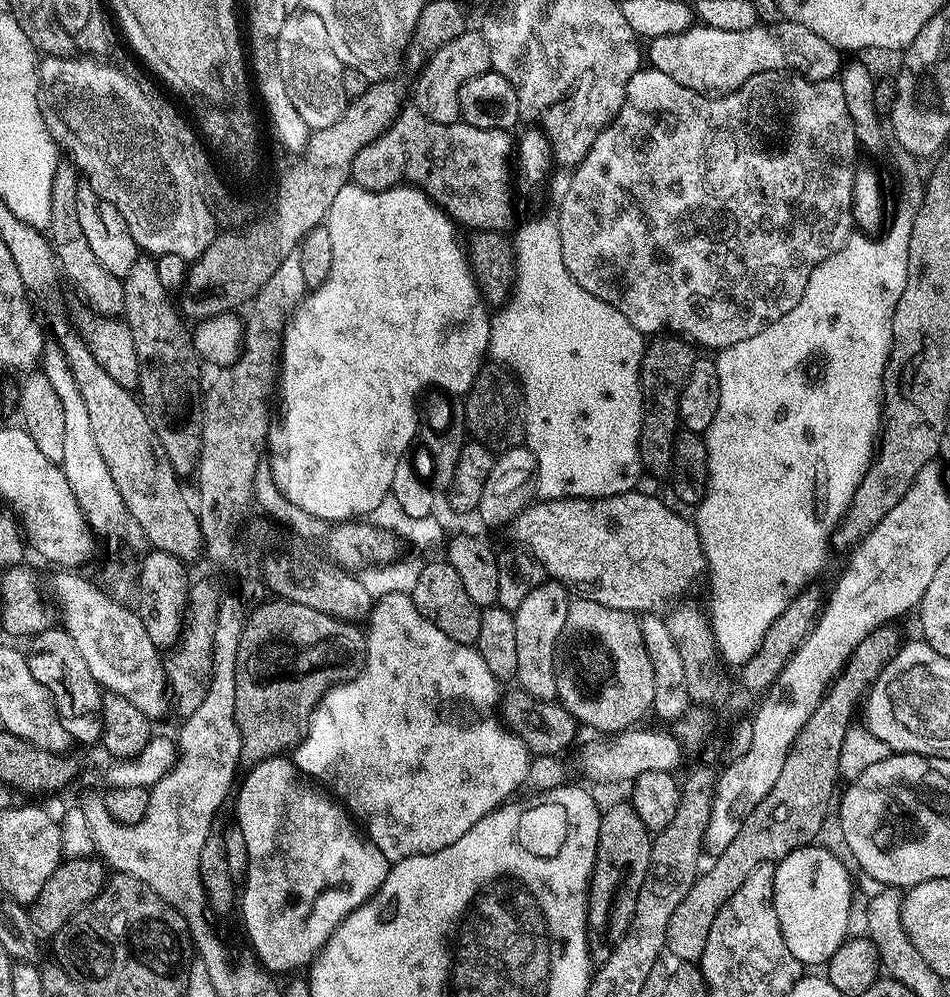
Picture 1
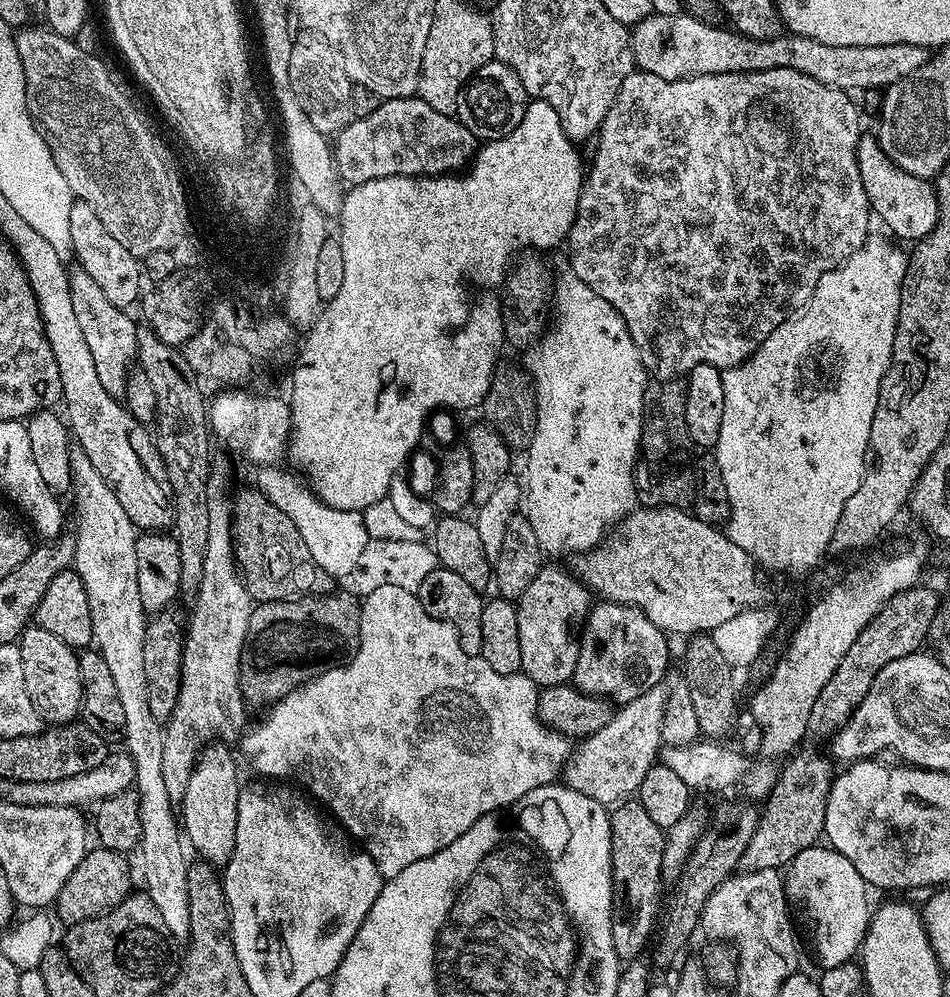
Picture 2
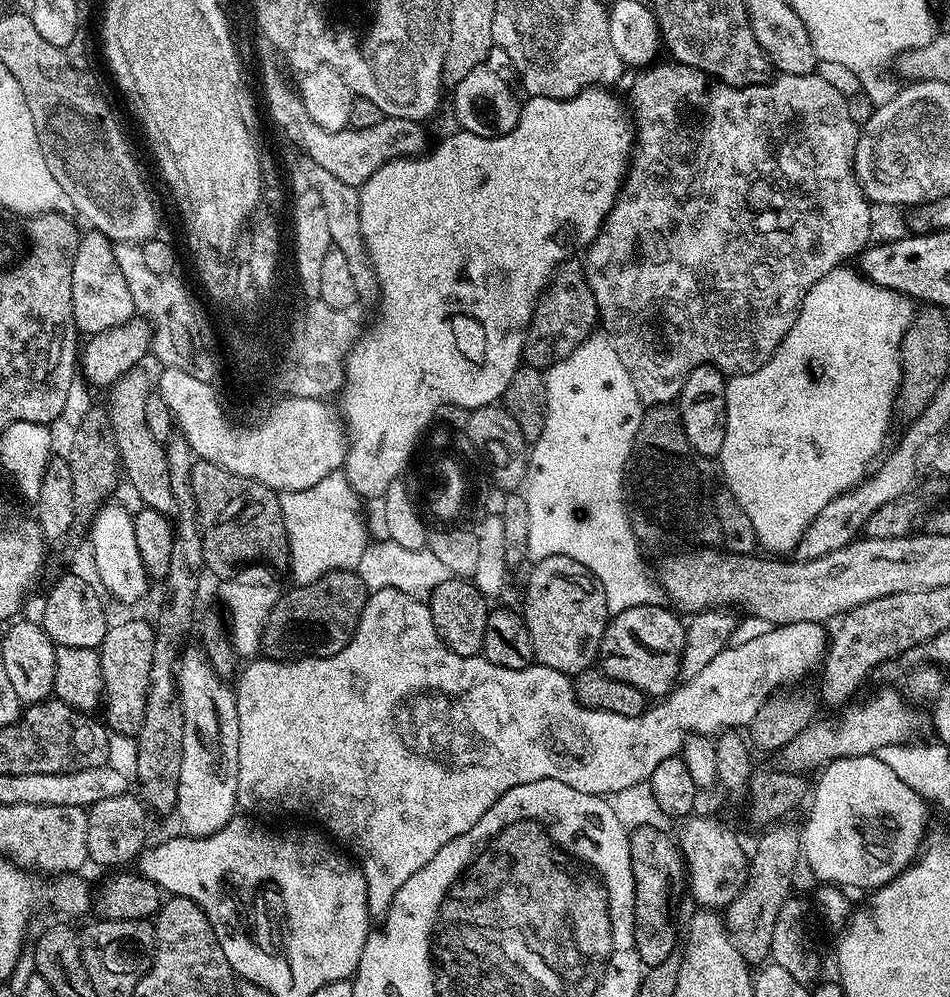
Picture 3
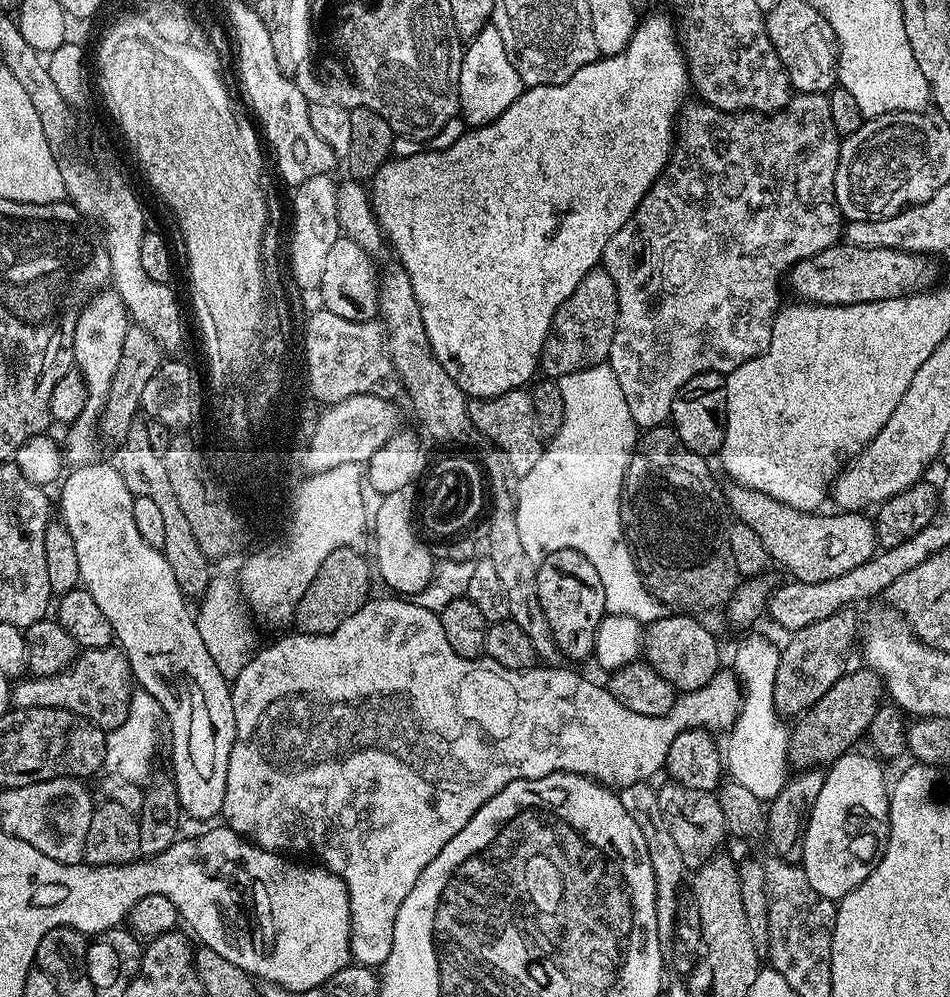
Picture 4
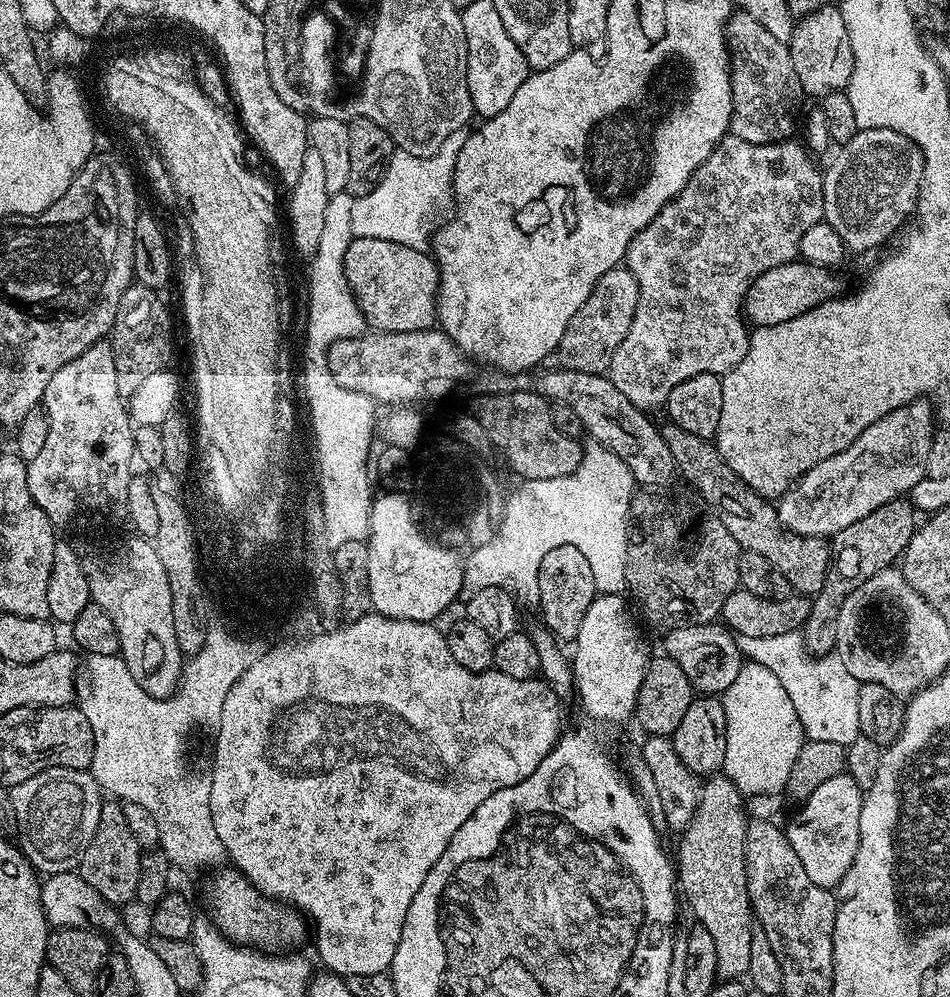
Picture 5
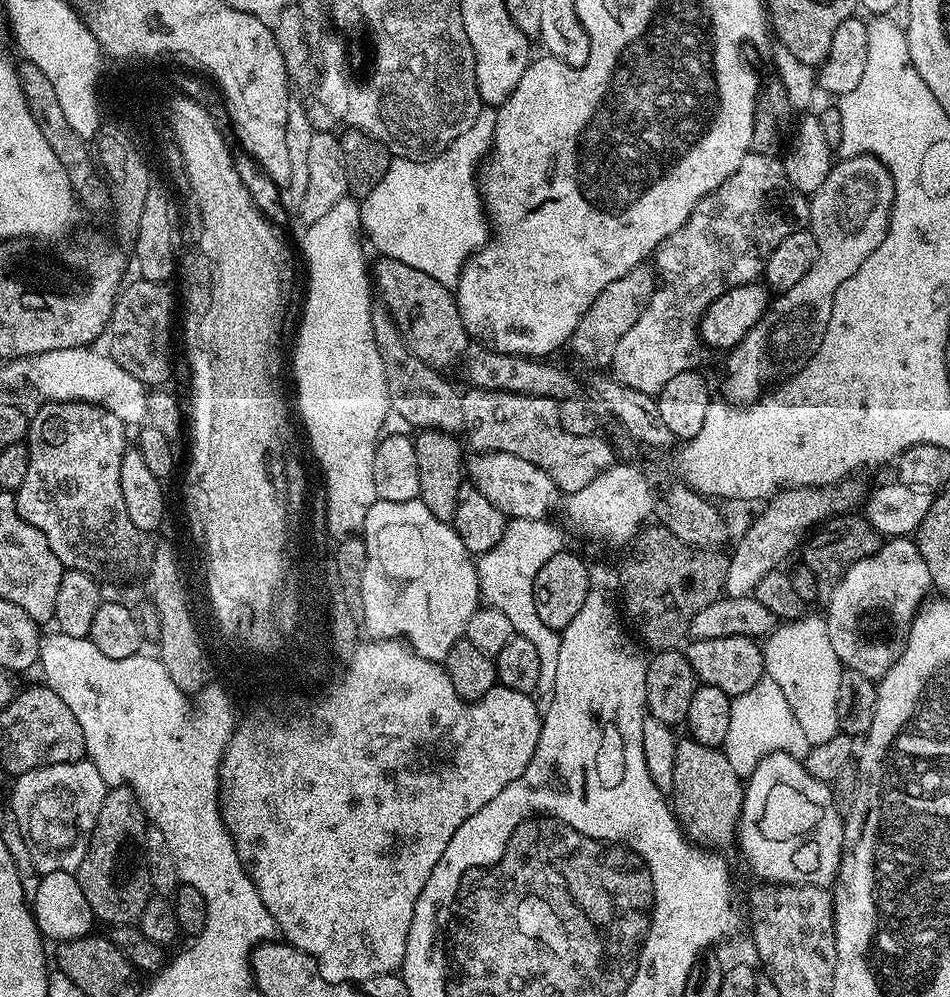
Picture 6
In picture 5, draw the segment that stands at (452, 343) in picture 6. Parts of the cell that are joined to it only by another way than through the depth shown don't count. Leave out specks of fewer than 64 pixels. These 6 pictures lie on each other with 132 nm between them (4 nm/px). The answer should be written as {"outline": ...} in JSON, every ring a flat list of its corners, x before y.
{"outline":[[355,237,350,242,344,258,344,273,348,289,352,292,352,297,356,300,356,305,361,314,364,315,364,323,372,332,421,332,423,328,433,327,437,323,436,296,440,292,440,269,436,266,436,261,427,251,402,246,398,242,386,242,386,238,362,238]]}

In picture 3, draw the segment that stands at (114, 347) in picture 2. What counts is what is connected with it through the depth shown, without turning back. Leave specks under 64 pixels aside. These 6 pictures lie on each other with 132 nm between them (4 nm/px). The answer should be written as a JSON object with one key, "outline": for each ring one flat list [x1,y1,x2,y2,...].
{"outline":[[137,366,122,374,108,393,106,407,112,433,116,439,116,449,120,452,120,462,123,475,128,476,134,491,140,495,140,504,145,508,153,508,171,517,176,512,172,502,170,489,170,470,166,462,166,448,150,434,146,423,146,398,154,394,154,380,143,372,143,367]]}

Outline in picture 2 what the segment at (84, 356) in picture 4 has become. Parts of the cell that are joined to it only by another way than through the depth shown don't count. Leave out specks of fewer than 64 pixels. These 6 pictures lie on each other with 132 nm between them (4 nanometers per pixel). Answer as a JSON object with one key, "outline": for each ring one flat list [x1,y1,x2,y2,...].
{"outline":[[73,199,70,206,70,242,72,243,72,255,75,261,102,286,102,294,114,302,114,306,128,310,141,299,142,289,140,290,140,276,142,280,141,261,106,226,102,226,102,218,94,214,94,206,86,202]]}

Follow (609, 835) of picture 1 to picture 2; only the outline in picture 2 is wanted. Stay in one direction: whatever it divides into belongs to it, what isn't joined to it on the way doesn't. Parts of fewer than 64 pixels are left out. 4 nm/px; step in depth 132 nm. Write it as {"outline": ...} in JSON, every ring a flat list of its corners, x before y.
{"outline":[[629,798,613,807,612,821,612,933,614,950,621,961,639,960,645,954,648,939,653,939,658,928,660,887,662,881,662,850,666,839,665,829,658,826,642,810,639,799]]}

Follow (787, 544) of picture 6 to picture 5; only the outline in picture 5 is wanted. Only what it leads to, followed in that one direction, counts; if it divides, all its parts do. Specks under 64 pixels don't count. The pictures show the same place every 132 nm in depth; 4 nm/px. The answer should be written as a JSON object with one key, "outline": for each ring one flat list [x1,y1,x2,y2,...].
{"outline":[[921,398,903,404,898,410,890,410,890,414,866,426,866,430,862,430,862,434,854,438,849,448,830,458,820,460,818,466,806,470,806,474,802,474,799,480,779,497,775,509,780,526,799,536,831,538,846,530,846,526,854,526,858,518,866,518,866,514,874,514,878,506,886,506,892,500,907,497,913,486,925,477,926,454,930,454,930,442,934,435,932,416,934,420,933,405,927,399]]}

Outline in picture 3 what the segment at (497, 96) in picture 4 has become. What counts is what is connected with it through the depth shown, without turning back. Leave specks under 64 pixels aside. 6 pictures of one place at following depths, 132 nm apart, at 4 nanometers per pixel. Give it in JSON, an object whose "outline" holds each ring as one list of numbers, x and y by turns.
{"outline":[[504,62,492,63,474,66,474,70,470,70,470,74,462,78,462,82,454,85,453,92,456,93,452,96,452,108,456,111,457,122,460,123,457,125,463,131,479,136,501,136,514,130,522,107,522,96,514,83,513,69]]}

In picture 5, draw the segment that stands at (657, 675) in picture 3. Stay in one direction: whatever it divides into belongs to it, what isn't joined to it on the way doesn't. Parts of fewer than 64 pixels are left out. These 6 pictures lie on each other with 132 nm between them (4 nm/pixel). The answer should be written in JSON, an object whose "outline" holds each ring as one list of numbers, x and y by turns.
{"outline":[[723,623,681,624,669,631,664,640,663,655,668,656,678,666,682,666,686,678,690,678,693,689,700,694,723,694,738,678,742,663,736,636,724,627]]}

